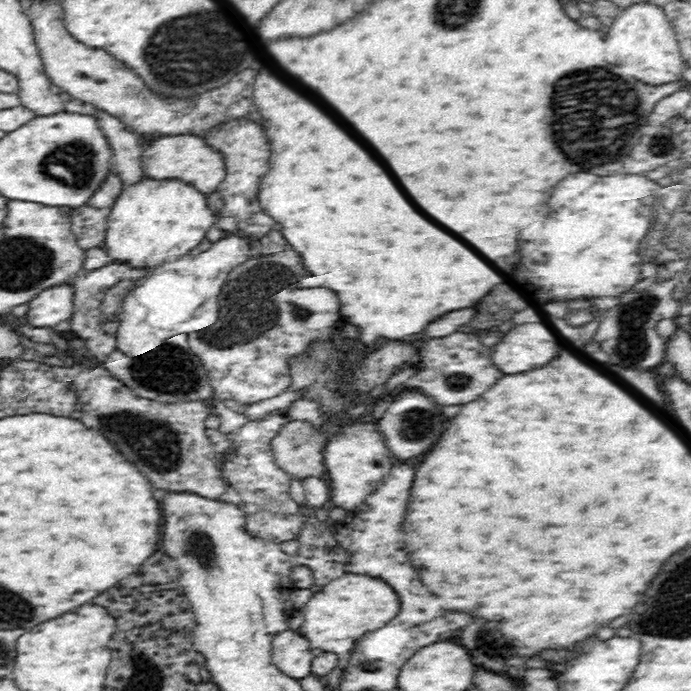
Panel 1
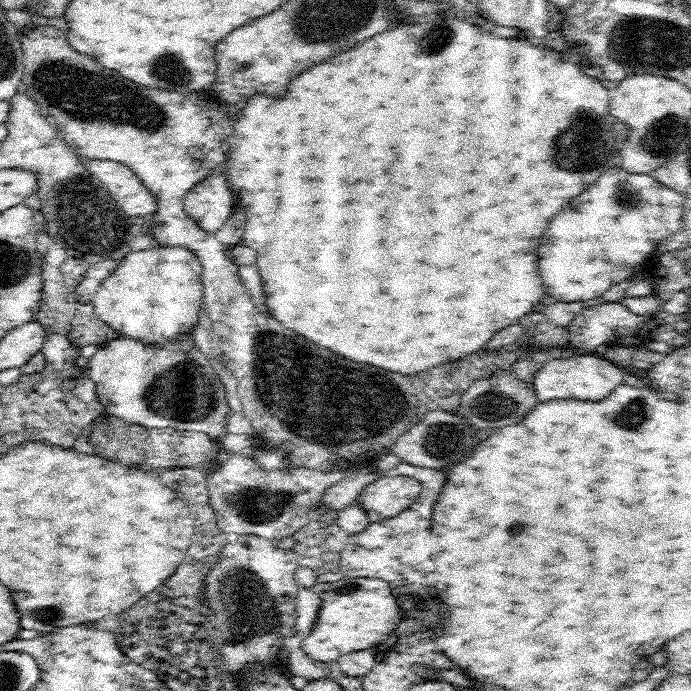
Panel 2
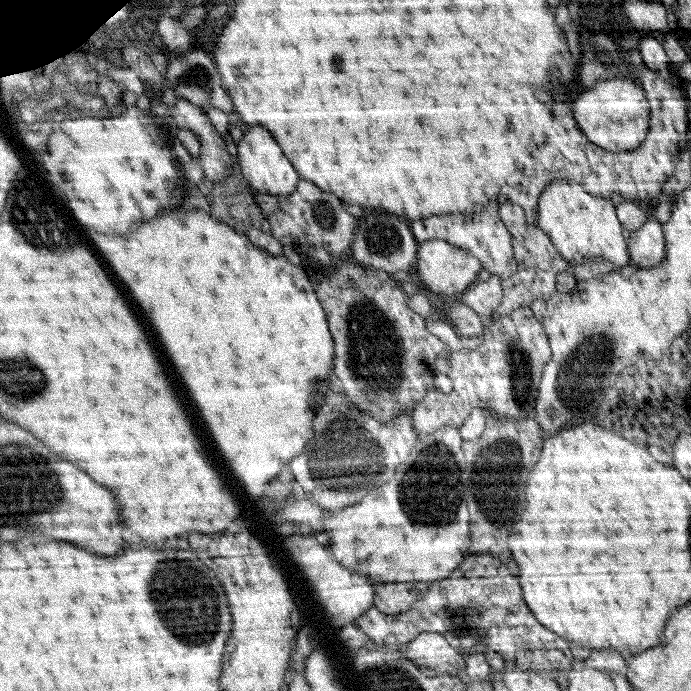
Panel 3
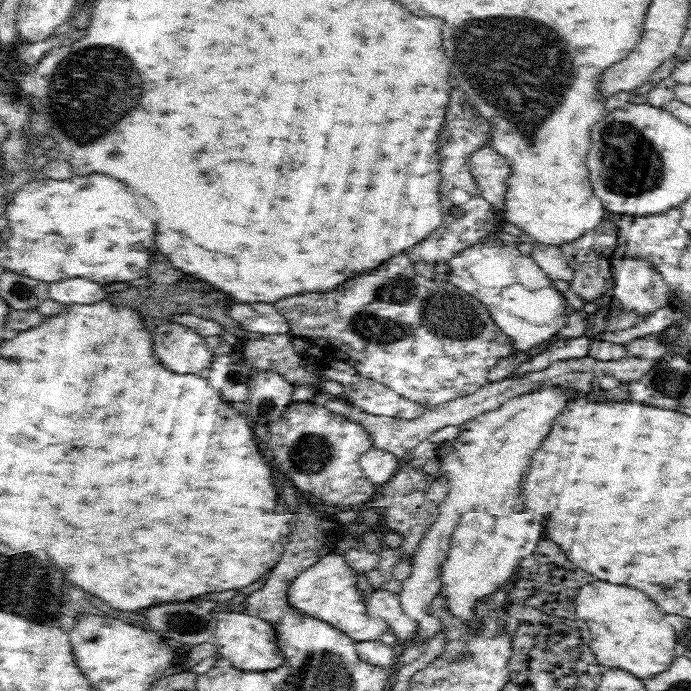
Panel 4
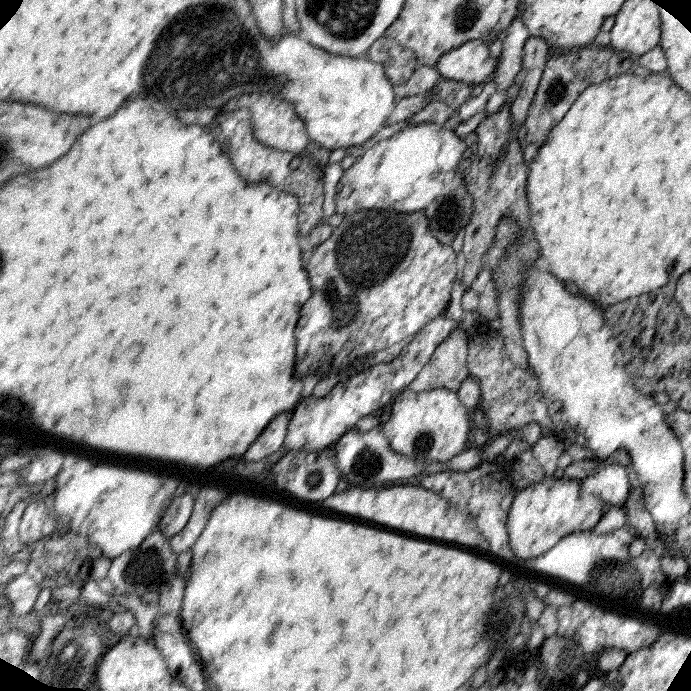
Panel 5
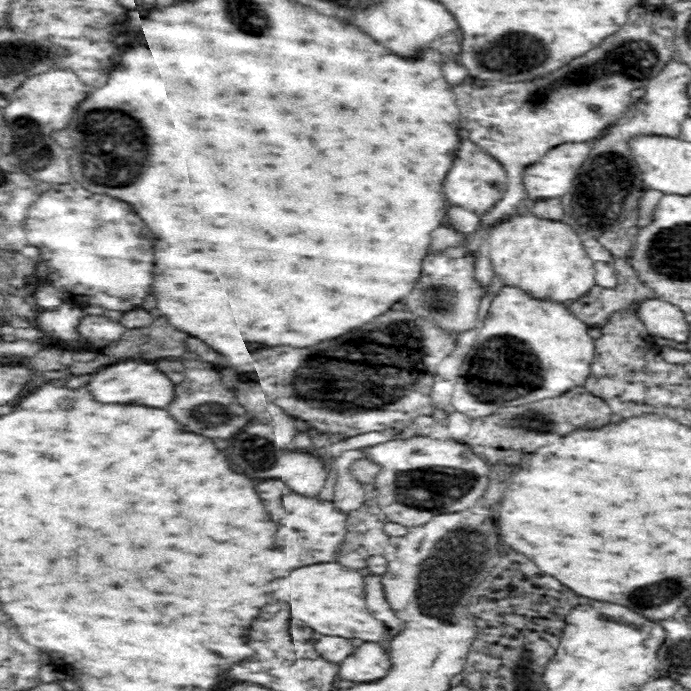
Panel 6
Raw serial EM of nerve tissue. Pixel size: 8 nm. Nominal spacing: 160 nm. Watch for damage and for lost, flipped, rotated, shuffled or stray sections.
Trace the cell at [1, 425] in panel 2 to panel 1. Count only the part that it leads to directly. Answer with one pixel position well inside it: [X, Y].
[23, 385]

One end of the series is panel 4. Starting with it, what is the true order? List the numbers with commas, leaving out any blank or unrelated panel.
4, 5, 1, 3, 6, 2

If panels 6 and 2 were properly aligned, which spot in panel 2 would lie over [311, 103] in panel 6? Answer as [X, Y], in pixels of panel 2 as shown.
[375, 118]

